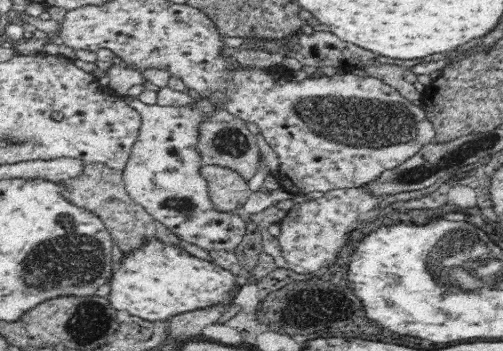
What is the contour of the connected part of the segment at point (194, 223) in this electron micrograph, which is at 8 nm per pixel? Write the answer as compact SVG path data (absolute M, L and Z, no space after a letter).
M129 95L122 100L141 115L138 139L123 170L123 184L130 199L172 230L180 241L197 245L208 253L233 252L243 240L244 220L236 212L218 212L214 208L206 179L199 173L205 160L197 150L198 125L208 119L208 113L217 110L214 103L201 98L190 108L146 105Z

